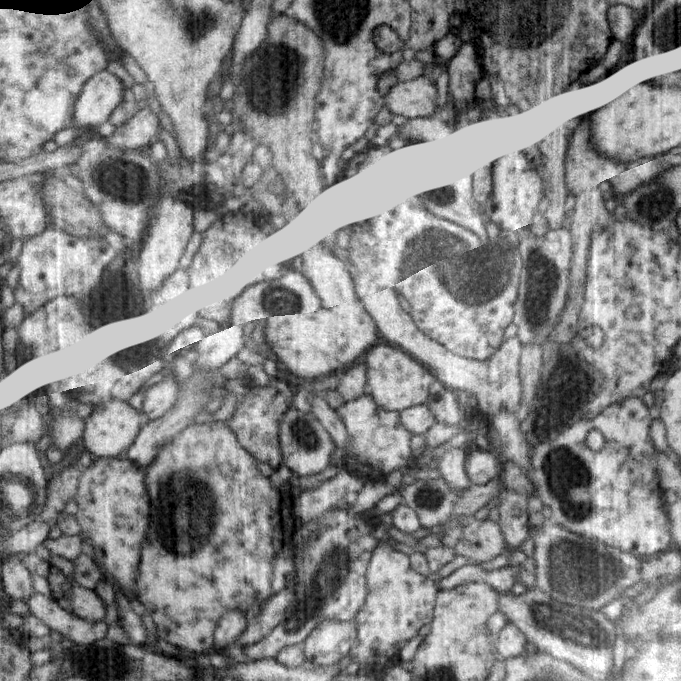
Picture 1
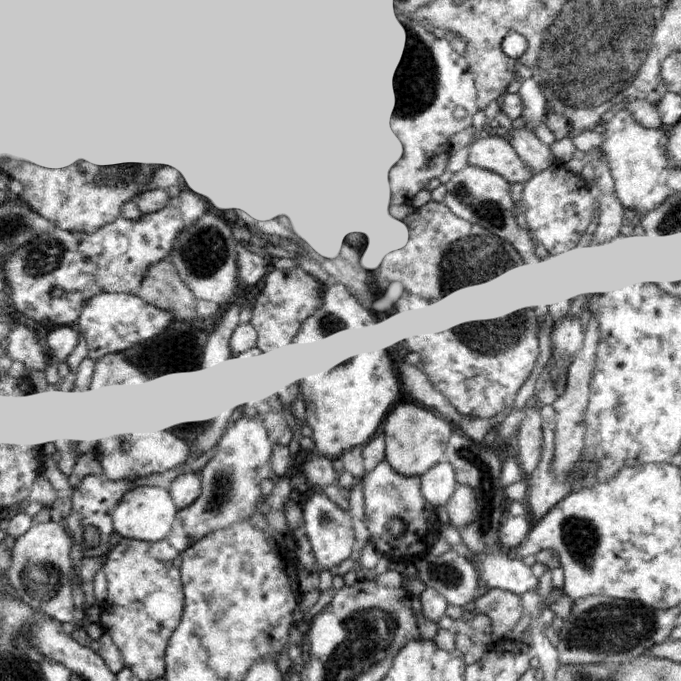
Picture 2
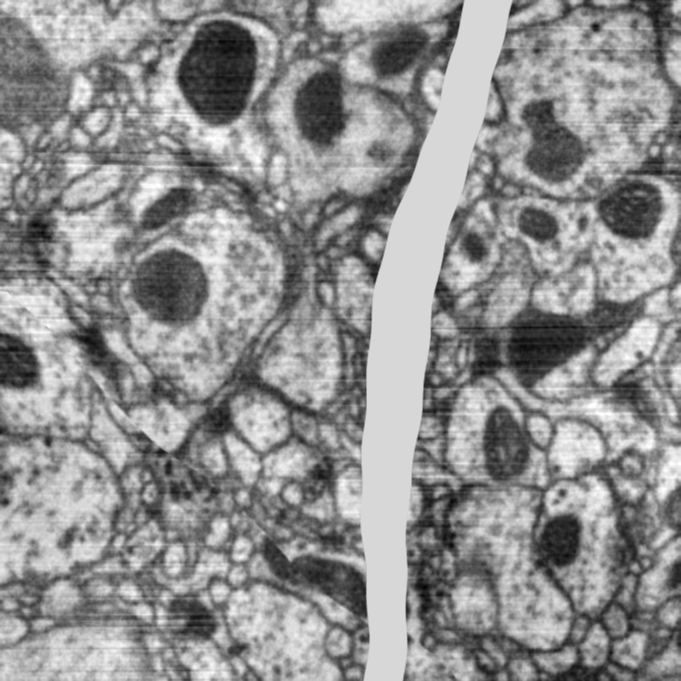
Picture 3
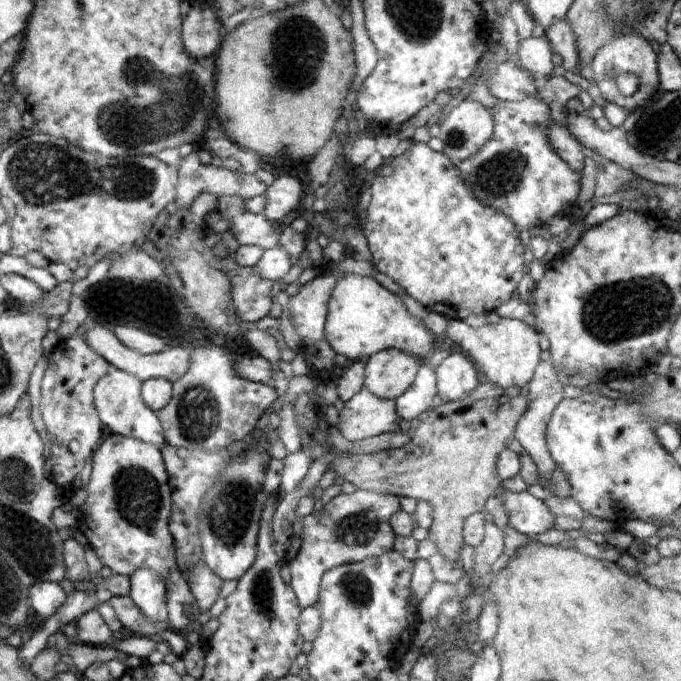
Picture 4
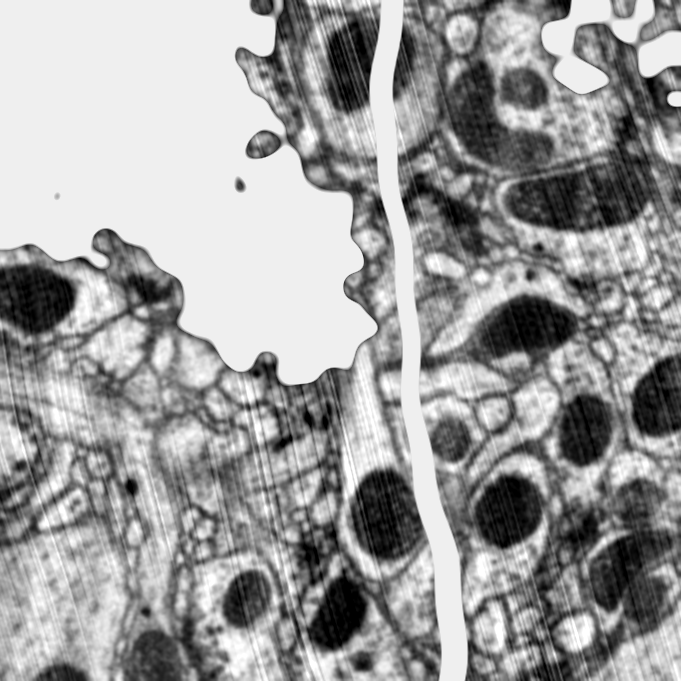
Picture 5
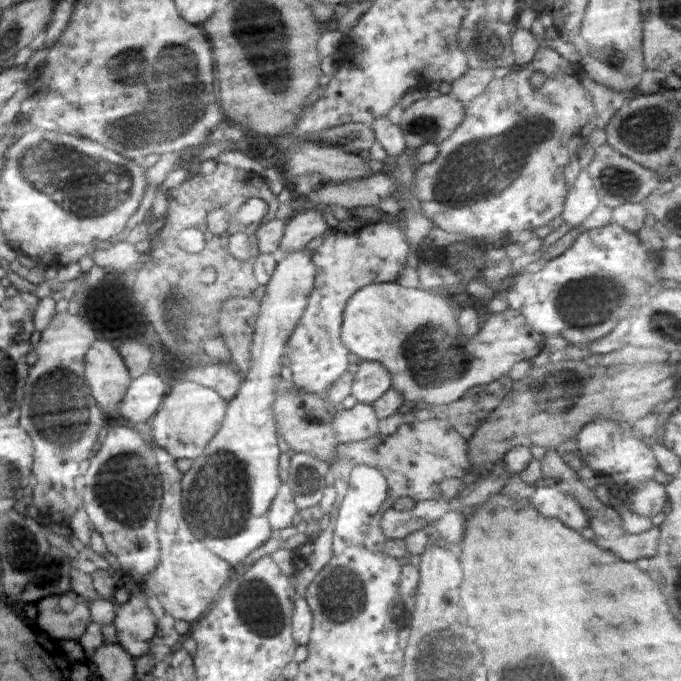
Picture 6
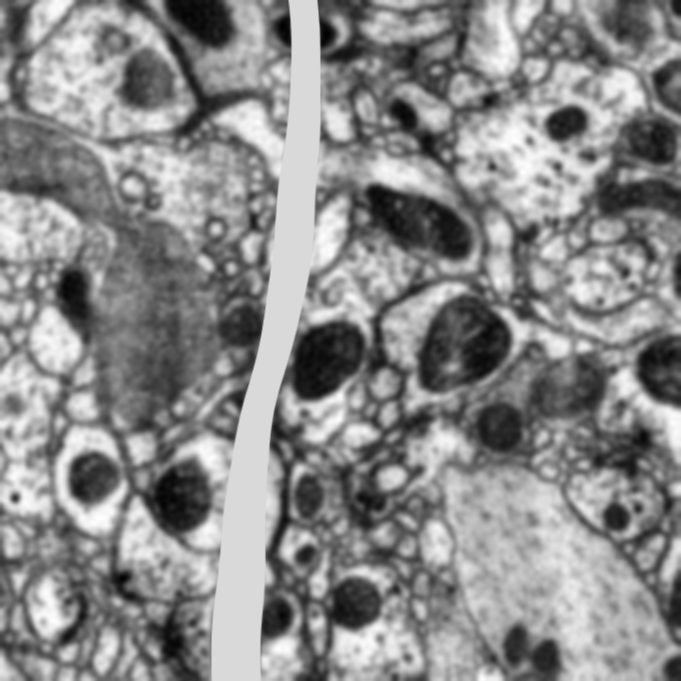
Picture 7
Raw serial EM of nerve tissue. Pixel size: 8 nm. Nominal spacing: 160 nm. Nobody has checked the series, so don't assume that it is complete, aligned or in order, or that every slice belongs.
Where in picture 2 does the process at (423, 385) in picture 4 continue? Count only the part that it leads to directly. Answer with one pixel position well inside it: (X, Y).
(437, 486)

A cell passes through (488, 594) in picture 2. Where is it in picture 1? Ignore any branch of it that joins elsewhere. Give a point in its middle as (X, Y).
(483, 541)

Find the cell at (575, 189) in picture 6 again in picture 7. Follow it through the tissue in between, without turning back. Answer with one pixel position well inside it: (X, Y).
(607, 229)

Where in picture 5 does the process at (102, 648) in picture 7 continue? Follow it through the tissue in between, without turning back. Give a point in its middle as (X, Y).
(490, 635)

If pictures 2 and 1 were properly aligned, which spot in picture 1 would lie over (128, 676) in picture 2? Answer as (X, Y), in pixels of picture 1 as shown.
(96, 597)

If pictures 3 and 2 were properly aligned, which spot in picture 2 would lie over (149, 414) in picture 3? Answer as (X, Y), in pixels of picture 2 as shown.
(529, 421)

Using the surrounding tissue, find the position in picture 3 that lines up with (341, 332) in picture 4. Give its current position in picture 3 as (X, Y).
(314, 381)

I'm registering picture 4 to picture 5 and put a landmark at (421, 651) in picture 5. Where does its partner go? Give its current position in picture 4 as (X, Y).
(183, 635)

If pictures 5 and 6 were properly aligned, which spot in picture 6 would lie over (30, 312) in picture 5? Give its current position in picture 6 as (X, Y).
(602, 319)

